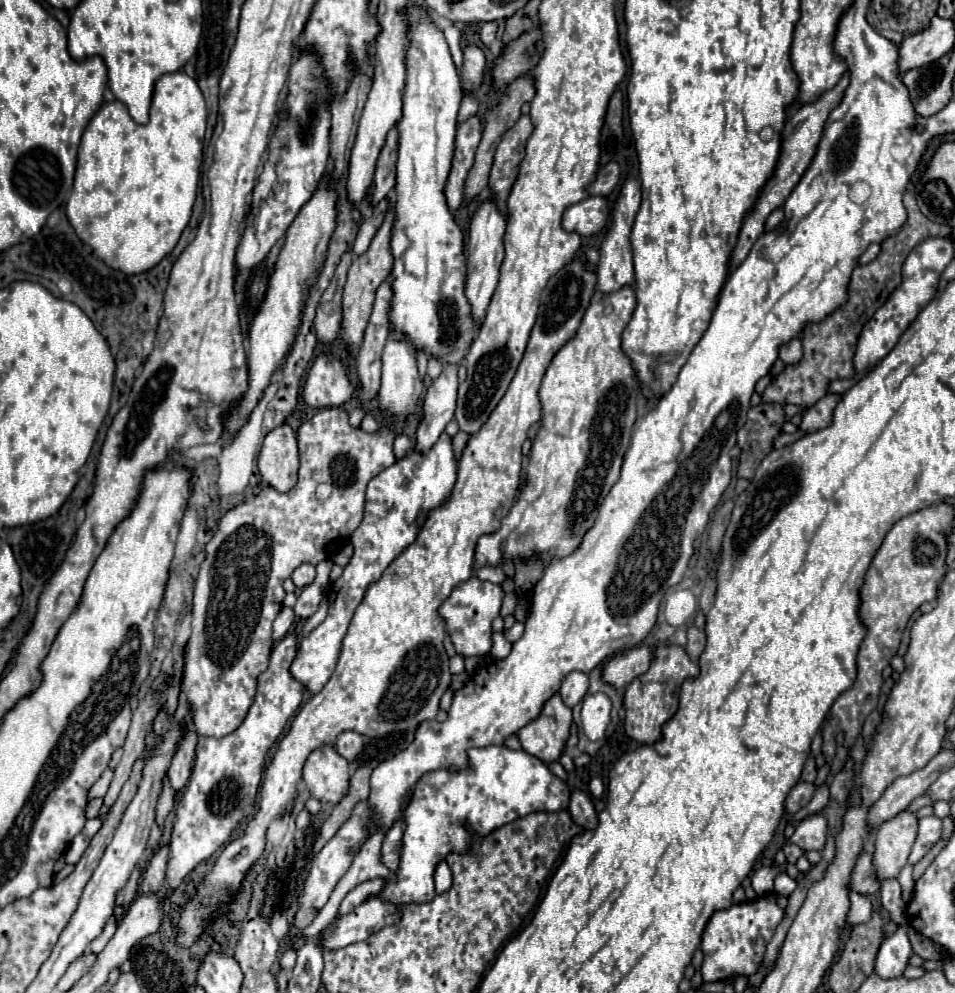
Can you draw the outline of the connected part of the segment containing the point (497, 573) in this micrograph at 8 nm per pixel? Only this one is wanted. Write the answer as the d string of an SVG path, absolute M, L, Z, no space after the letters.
M482 566L482 568L476 568L474 576L480 578L480 580L488 580L492 584L502 584L504 578L506 578L506 574L502 572L500 566Z

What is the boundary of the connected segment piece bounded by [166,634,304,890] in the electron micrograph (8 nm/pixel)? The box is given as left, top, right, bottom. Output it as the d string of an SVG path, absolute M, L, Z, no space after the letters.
M288 634L286 638L276 642L270 654L270 666L258 676L254 704L250 706L244 722L236 728L236 732L226 734L224 738L200 736L190 780L178 794L174 810L176 820L172 826L166 890L178 886L196 864L208 860L230 840L240 822L254 814L254 800L260 790L266 756L284 734L286 724L296 716L296 710L304 700L304 686L290 674L290 664L296 656L296 650L296 634Z

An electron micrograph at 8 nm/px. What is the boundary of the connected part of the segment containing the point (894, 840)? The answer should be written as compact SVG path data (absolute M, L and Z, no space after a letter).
M900 812L892 822L884 822L876 830L876 850L874 850L874 868L880 882L888 878L898 878L900 870L906 866L912 842L916 840L916 814Z

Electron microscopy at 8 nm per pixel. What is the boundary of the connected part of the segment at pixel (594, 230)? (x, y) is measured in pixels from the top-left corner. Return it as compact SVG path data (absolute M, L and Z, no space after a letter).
M586 198L572 204L562 216L562 228L566 232L576 232L580 236L598 234L608 222L608 202L606 198Z

